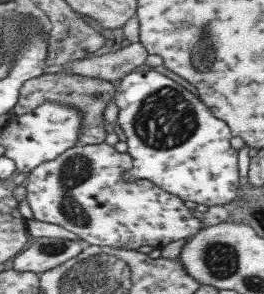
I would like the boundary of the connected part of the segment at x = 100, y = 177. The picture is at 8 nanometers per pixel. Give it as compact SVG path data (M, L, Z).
M109 143L79 144L63 152L59 157L39 164L29 172L24 183L27 190L26 200L37 221L53 223L68 229L89 245L121 246L134 250L143 245L162 248L171 241L189 237L201 229L202 219L193 216L193 210L185 207L184 199L157 187L147 179L126 181L123 173L129 171L131 167L133 167L131 155L127 152L120 153Z

